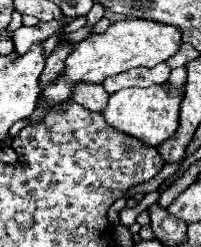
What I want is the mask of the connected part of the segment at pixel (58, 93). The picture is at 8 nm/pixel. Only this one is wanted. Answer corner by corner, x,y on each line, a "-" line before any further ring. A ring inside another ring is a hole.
148,20
114,22
104,34
90,34
86,40
78,42
74,52
64,60
64,70
60,72
58,80
48,84
40,92
36,110
32,112
32,116
28,116
28,124
40,124
48,110
70,102
76,84
102,84
104,78
128,72
132,68
154,68
156,64
166,62
170,56
174,56
180,46
180,30

